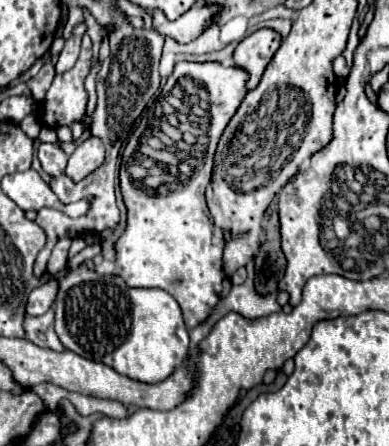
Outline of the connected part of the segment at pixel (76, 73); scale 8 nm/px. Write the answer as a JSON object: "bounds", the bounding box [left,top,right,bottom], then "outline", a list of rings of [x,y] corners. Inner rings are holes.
{"bounds":[43,34,91,128],"outline":[[[85,34],[83,42],[81,42],[81,54],[79,54],[77,64],[69,72],[65,72],[63,76],[55,76],[47,96],[43,100],[43,124],[51,126],[51,128],[59,128],[63,124],[71,126],[73,120],[81,120],[83,118],[85,104],[87,104],[87,92],[83,88],[83,80],[89,74],[89,68],[91,68],[91,40]]]}

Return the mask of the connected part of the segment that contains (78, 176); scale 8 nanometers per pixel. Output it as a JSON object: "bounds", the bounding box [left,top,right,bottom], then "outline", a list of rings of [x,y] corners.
{"bounds":[65,136,105,182],"outline":[[[91,136],[87,138],[83,144],[77,146],[77,150],[69,156],[69,164],[65,168],[65,174],[79,182],[83,180],[87,174],[95,172],[105,160],[105,148],[103,142],[99,142],[99,138]]]}

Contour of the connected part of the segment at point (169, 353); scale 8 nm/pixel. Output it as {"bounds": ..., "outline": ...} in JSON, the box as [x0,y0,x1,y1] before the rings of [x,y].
{"bounds":[55,264,189,384],"outline":[[[85,264],[59,278],[55,332],[67,350],[103,362],[119,374],[147,384],[171,376],[187,358],[189,346],[181,308],[171,294],[159,288],[131,288],[123,278],[99,274]]]}

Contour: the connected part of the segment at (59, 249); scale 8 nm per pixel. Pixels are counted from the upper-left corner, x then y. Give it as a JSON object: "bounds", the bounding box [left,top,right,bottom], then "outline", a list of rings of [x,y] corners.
{"bounds":[47,238,71,272],"outline":[[[61,238],[61,240],[55,244],[53,254],[51,254],[49,262],[47,262],[47,270],[49,270],[49,272],[57,272],[57,270],[61,270],[61,268],[65,266],[69,244],[71,244],[71,240],[69,240],[69,238]]]}

